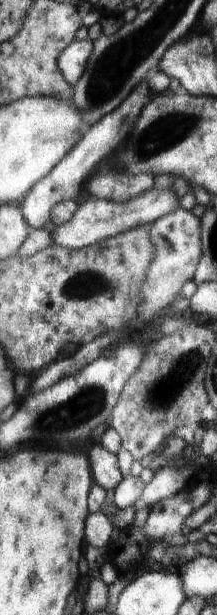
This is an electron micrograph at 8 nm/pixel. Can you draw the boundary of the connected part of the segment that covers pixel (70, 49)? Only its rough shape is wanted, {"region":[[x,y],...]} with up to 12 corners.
{"region":[[91,39],[74,40],[58,66],[74,88],[93,50]]}

